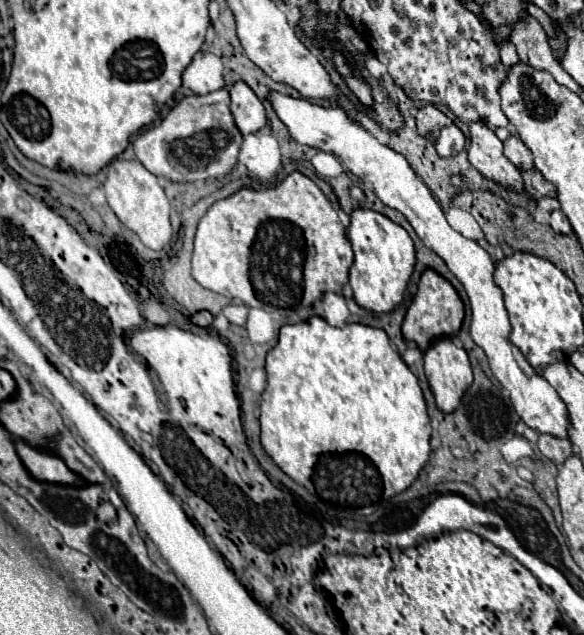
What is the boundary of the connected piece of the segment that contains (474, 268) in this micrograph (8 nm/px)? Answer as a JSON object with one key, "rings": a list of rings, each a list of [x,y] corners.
{"rings":[[[276,91],[270,93],[270,101],[274,105],[276,115],[282,119],[282,123],[288,127],[292,139],[296,139],[302,145],[316,147],[324,153],[332,153],[344,163],[344,167],[354,173],[358,179],[368,181],[374,185],[374,193],[380,197],[380,201],[396,211],[400,211],[408,223],[414,227],[416,235],[424,241],[426,247],[430,247],[436,255],[444,259],[448,269],[460,279],[464,285],[470,307],[472,307],[472,325],[470,335],[472,341],[484,349],[494,377],[502,383],[504,389],[510,391],[512,405],[520,419],[532,427],[538,433],[550,433],[556,437],[568,437],[568,417],[566,417],[566,405],[558,397],[558,393],[548,385],[548,381],[538,375],[532,365],[526,361],[526,357],[520,353],[520,349],[510,341],[510,321],[508,313],[504,309],[502,291],[494,283],[494,261],[490,255],[476,243],[466,237],[462,237],[458,231],[454,231],[440,205],[434,201],[430,189],[422,183],[422,179],[412,171],[408,161],[392,151],[390,147],[378,143],[364,127],[352,123],[342,109],[336,107],[320,107],[306,99],[292,99],[286,95],[280,95]]]}

